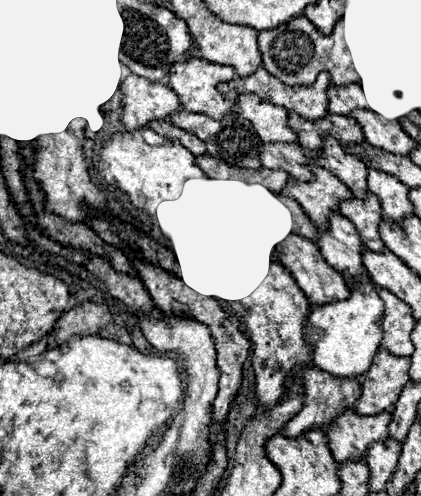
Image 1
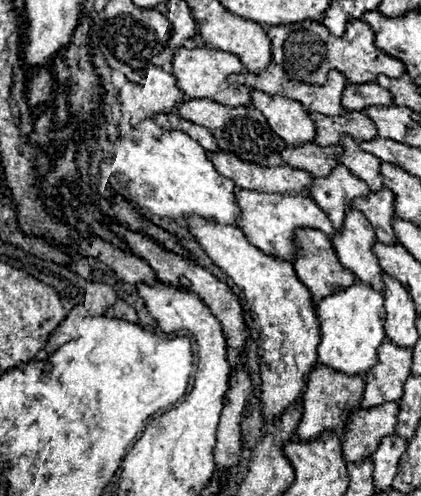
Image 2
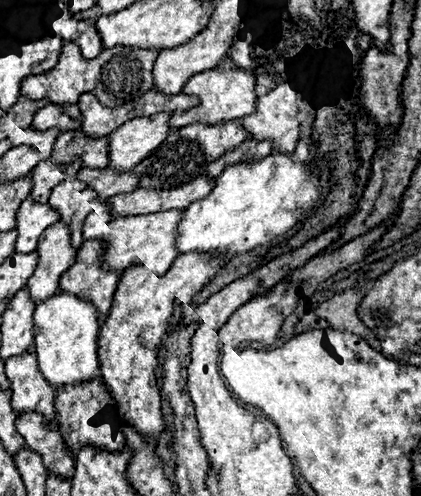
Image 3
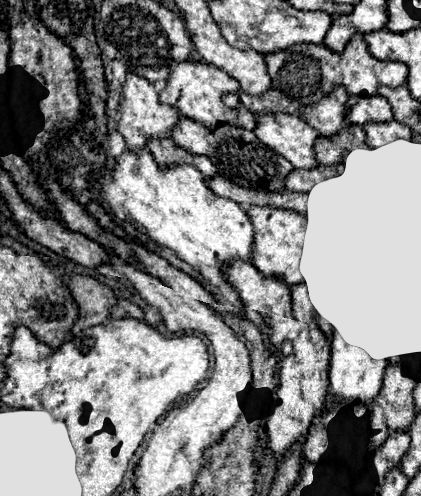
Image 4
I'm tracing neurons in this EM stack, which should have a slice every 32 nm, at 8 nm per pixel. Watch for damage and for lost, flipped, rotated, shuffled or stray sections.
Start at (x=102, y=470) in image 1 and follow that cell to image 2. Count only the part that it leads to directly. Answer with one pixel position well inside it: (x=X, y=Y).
(x=73, y=416)

